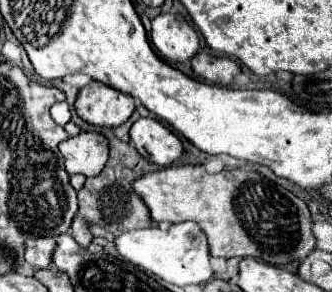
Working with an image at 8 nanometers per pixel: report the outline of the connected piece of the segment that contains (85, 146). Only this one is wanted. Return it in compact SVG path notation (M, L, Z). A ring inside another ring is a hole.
M80 132L60 142L68 174L96 176L108 162L108 140L98 132Z

